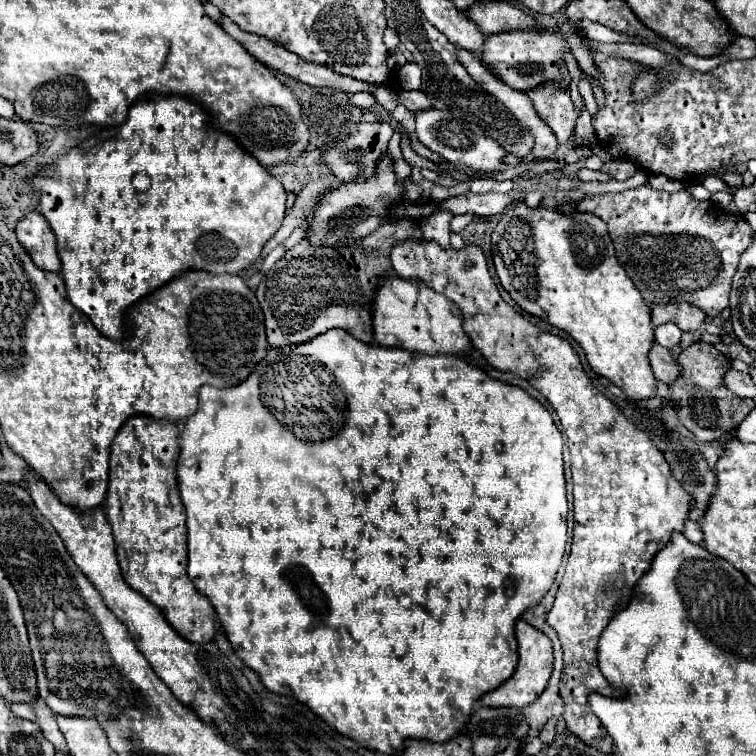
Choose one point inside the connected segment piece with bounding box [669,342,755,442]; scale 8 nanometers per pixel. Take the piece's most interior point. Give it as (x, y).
(701, 402)

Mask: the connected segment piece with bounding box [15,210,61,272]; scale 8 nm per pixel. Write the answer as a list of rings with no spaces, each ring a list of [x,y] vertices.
[[[27,212],[15,226],[15,232],[19,236],[19,242],[29,252],[31,260],[51,272],[61,270],[61,260],[57,256],[57,242],[55,234],[51,232],[47,220],[39,212]]]

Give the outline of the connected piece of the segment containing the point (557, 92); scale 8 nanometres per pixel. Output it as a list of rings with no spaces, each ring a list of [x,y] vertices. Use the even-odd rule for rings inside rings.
[[[539,84],[525,92],[535,106],[539,118],[553,130],[559,144],[567,144],[573,138],[579,110],[573,106],[569,88],[555,88],[553,84]]]

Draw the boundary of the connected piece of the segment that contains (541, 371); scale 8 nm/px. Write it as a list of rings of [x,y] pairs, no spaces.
[[[403,240],[393,244],[391,262],[397,276],[423,280],[431,288],[433,284],[447,284],[443,294],[459,306],[463,314],[463,330],[471,338],[473,346],[495,368],[515,372],[521,378],[529,380],[559,414],[571,450],[575,526],[571,554],[567,558],[565,574],[561,578],[555,604],[547,614],[547,624],[557,632],[563,646],[563,680],[559,684],[559,690],[565,704],[563,718],[567,722],[567,728],[575,732],[585,744],[611,752],[611,738],[607,738],[607,730],[603,728],[601,720],[591,712],[587,702],[587,694],[591,692],[619,696],[619,690],[615,690],[605,680],[597,666],[597,640],[611,616],[615,616],[615,612],[625,608],[625,604],[629,602],[633,584],[647,572],[655,552],[659,552],[659,548],[667,544],[673,530],[683,532],[683,520],[687,518],[687,512],[691,508],[691,496],[671,476],[669,464],[663,458],[663,454],[651,444],[649,432],[643,432],[639,426],[635,426],[617,404],[613,404],[609,398],[595,390],[591,378],[583,370],[581,358],[575,352],[575,348],[559,334],[545,332],[543,336],[543,330],[539,330],[537,324],[529,322],[523,314],[519,314],[511,304],[507,304],[501,298],[487,270],[485,254],[479,246],[467,244],[461,250],[455,250],[443,248],[433,240]]]

